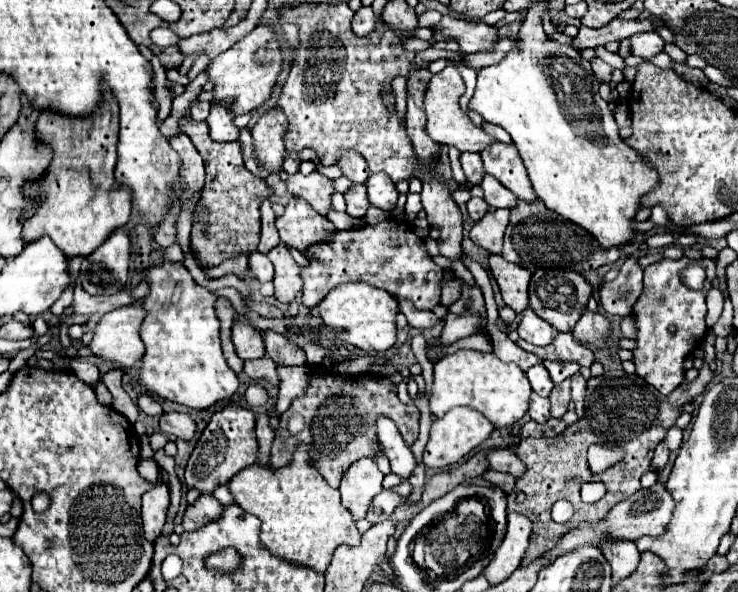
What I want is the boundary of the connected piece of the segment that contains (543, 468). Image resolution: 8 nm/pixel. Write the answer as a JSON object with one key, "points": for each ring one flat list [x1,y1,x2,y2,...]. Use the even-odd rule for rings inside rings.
{"points":[[704,366,700,368,696,380,682,382,672,394,664,396,636,374,626,374,624,370,604,372,602,376,588,380,586,416,582,420,568,426,552,440,522,440,516,448,516,454,524,460,528,470,520,480,516,480,514,492,508,494,508,510,520,512,522,516,528,516,528,520,532,520,530,546,522,558,522,566,534,562,542,552,546,552,546,548,552,548,572,526,602,520,614,504,638,492,640,476,648,470,656,444,662,442,666,432,676,424,676,418,682,414,682,406,690,404,698,394,702,394,712,376,714,374,710,372,710,368],[592,444,604,444,610,448,620,446,626,450,626,456,620,464,608,468,606,472,592,474,586,462,586,450],[584,482,602,482,606,486,606,496,596,504,584,504,580,500,580,486],[560,498,566,498,574,504,574,516,565,524,556,523,550,518,552,504]]}

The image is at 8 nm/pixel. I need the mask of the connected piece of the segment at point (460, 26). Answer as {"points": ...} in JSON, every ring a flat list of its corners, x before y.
{"points":[[442,16,442,22,434,28,434,40,450,40,456,38,460,50,464,54,474,52,492,52,496,42,500,40,498,28,488,24,470,24,462,18]]}

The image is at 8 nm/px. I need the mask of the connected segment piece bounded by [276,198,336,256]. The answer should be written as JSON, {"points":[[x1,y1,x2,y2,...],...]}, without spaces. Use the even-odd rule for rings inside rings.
{"points":[[300,198,290,200,286,214,276,220,276,228,280,232,282,244,300,250,304,256,308,256,308,248,312,244,328,242,336,234,336,226]]}

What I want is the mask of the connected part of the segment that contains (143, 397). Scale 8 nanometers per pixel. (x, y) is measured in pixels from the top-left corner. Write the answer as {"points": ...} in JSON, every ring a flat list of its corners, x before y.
{"points":[[140,394,140,396,138,396,138,408,140,408,142,412,150,414,150,416,162,416,162,406,160,406,160,402,158,402,154,396,150,396,150,394]]}

